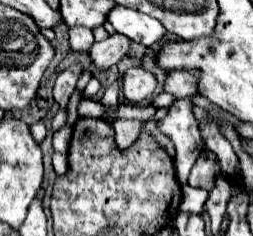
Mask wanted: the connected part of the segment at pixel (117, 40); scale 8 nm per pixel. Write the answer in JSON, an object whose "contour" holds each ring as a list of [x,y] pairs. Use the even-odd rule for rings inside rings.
{"contour":[[[119,34],[109,36],[103,42],[95,42],[89,48],[89,56],[95,62],[95,72],[103,72],[103,70],[111,70],[129,50],[129,38],[121,38]]]}

